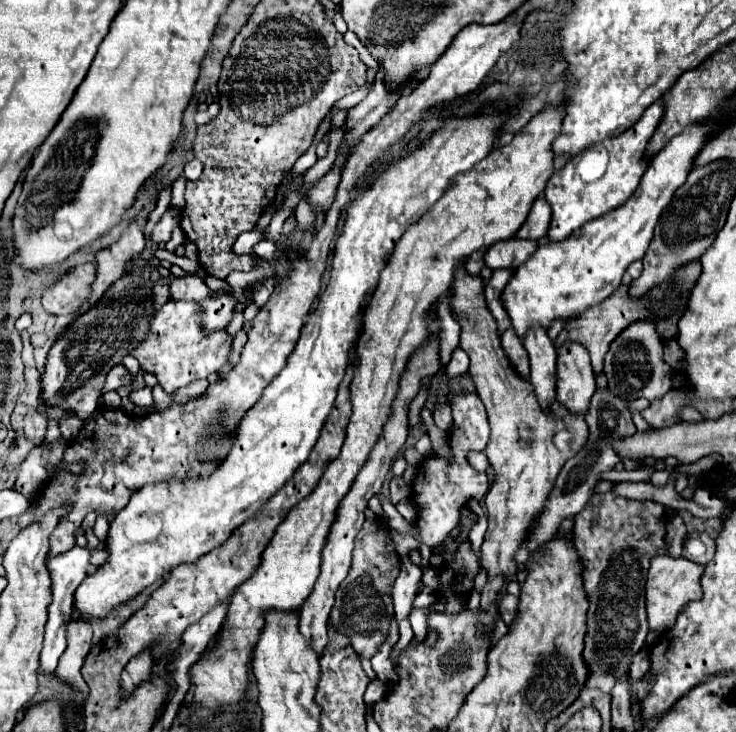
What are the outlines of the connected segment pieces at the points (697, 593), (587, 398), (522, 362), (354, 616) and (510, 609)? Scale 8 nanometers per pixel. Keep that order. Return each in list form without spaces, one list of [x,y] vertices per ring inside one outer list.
[[[661,555],[651,559],[651,567],[649,567],[649,575],[647,575],[647,621],[649,621],[649,629],[653,633],[665,633],[675,625],[677,613],[681,611],[681,607],[685,607],[687,601],[695,601],[701,599],[703,591],[699,585],[699,577],[703,573],[703,567],[687,561],[683,557],[673,559],[669,555]]]
[[[579,343],[557,351],[557,401],[573,415],[585,415],[595,393],[595,375],[589,355]]]
[[[511,327],[501,335],[501,345],[503,345],[503,351],[505,351],[511,367],[519,373],[521,379],[527,379],[527,375],[529,375],[527,351],[523,347],[523,341],[515,335],[515,331]]]
[[[365,523],[355,539],[353,565],[335,593],[335,605],[329,617],[333,627],[349,637],[359,659],[371,659],[389,637],[389,619],[393,617],[391,589],[399,577],[399,569],[399,555],[385,527],[381,523]]]
[[[505,595],[503,601],[501,601],[499,611],[501,611],[503,621],[505,621],[507,625],[511,625],[511,623],[515,621],[515,617],[517,617],[517,609],[519,609],[519,597],[515,597],[515,595]]]

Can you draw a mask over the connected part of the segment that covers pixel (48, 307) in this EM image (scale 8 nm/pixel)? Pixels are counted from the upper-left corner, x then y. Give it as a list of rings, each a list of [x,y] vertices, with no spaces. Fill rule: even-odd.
[[[85,263],[71,269],[43,295],[43,307],[51,315],[73,315],[91,299],[91,285],[95,281],[95,265]]]

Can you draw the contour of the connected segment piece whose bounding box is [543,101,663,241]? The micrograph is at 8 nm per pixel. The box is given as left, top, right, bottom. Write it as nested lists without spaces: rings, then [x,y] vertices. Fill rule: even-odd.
[[[657,101],[643,113],[639,123],[635,123],[623,135],[605,141],[605,147],[609,151],[609,165],[599,181],[593,181],[593,183],[581,181],[579,175],[575,173],[575,161],[569,161],[559,173],[555,173],[547,181],[543,197],[551,205],[551,225],[547,231],[549,241],[567,239],[585,223],[621,207],[629,199],[629,195],[637,189],[639,179],[647,167],[647,163],[643,163],[643,155],[647,149],[647,139],[651,139],[651,131],[655,131],[655,123],[659,123],[659,115],[663,115],[663,107],[659,107],[659,101]]]

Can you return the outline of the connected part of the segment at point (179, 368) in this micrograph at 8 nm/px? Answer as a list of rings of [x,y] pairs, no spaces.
[[[167,301],[151,321],[149,337],[131,353],[139,361],[141,370],[154,374],[167,393],[175,393],[193,381],[207,379],[211,373],[229,363],[233,337],[225,329],[205,331],[201,317],[203,309],[199,303]]]

